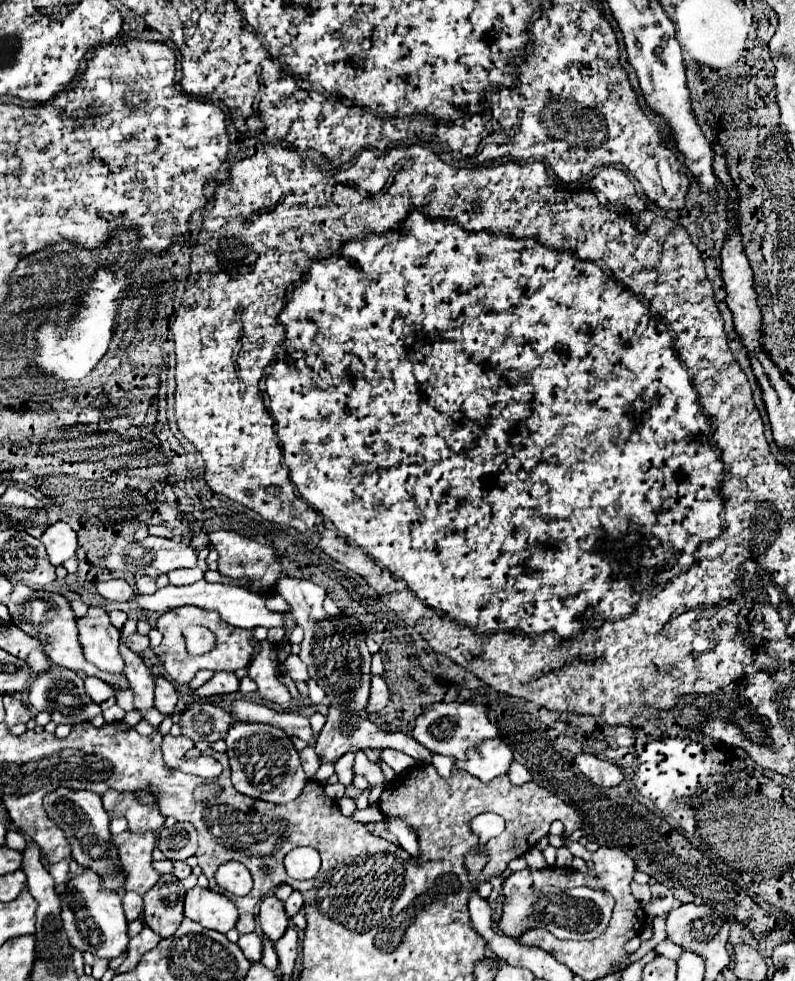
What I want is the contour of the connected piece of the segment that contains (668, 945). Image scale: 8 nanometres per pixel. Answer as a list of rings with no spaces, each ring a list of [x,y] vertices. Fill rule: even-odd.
[[[663,940],[661,944],[657,944],[655,950],[661,956],[667,956],[667,958],[673,958],[673,960],[679,958],[679,946],[673,944],[673,942],[669,942],[669,940]]]

